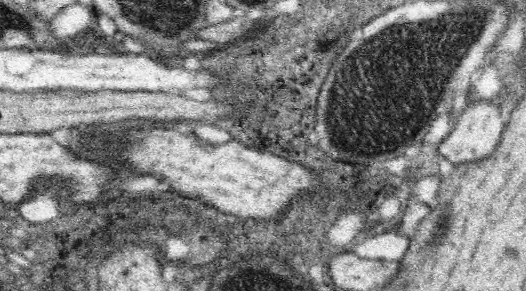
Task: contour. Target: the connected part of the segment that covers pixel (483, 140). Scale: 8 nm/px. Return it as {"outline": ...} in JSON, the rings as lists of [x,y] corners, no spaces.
{"outline":[[[475,98],[475,102],[468,104],[463,113],[457,117],[457,123],[451,129],[451,133],[439,143],[438,152],[455,165],[491,157],[495,146],[501,140],[503,130],[505,122],[499,106],[495,106],[491,101]]]}

